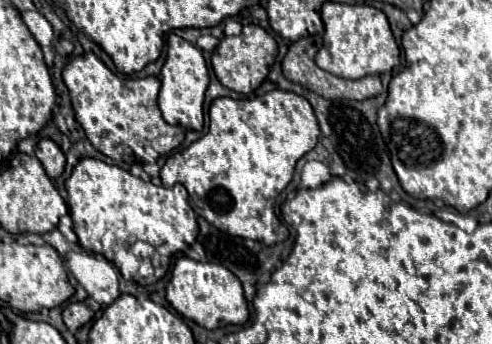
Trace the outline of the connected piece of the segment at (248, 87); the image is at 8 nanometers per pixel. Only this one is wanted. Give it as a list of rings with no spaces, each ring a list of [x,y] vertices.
[[[247,25],[243,27],[243,33],[239,37],[223,37],[221,43],[217,45],[217,49],[213,51],[211,57],[211,67],[217,75],[217,79],[243,95],[249,95],[251,91],[255,91],[267,77],[271,65],[275,63],[277,57],[277,43],[275,39],[259,25]]]

